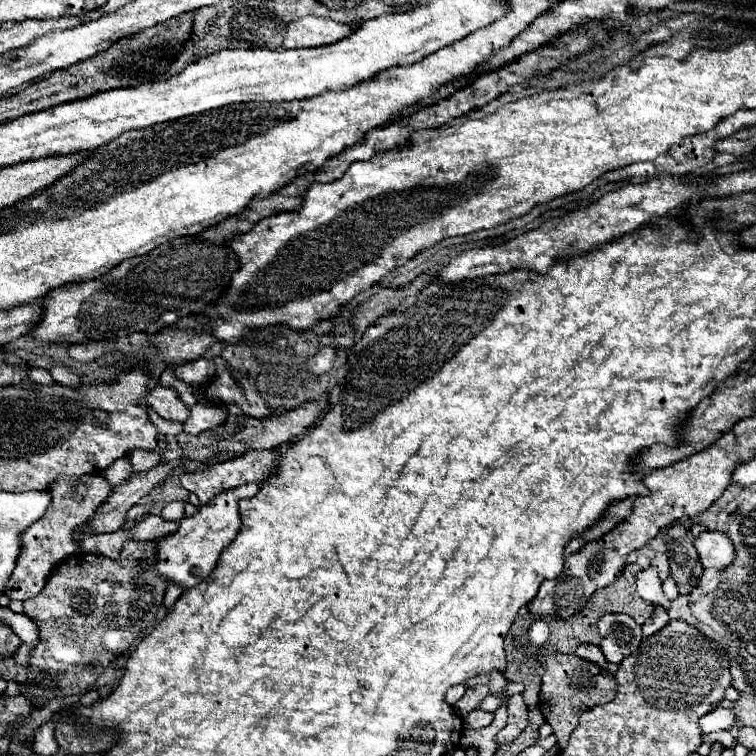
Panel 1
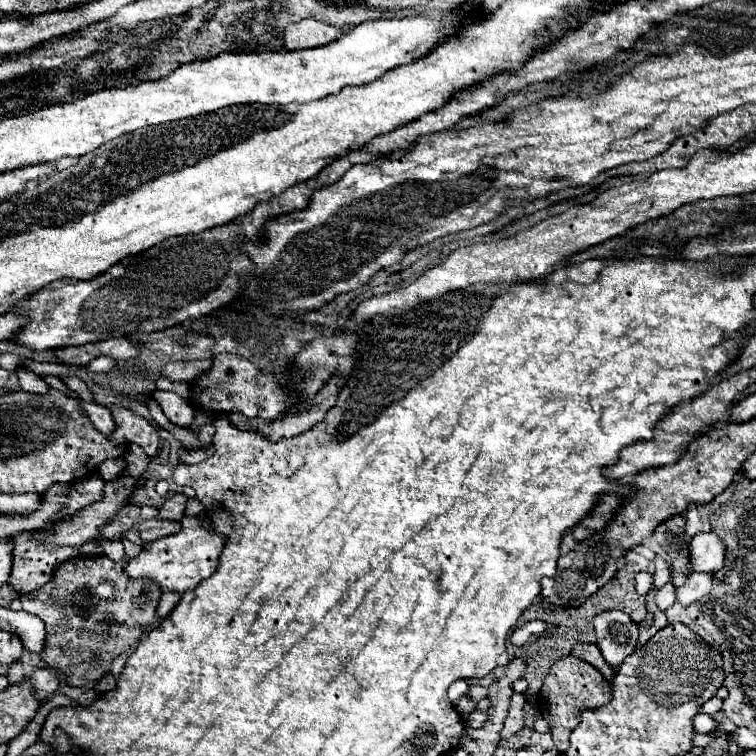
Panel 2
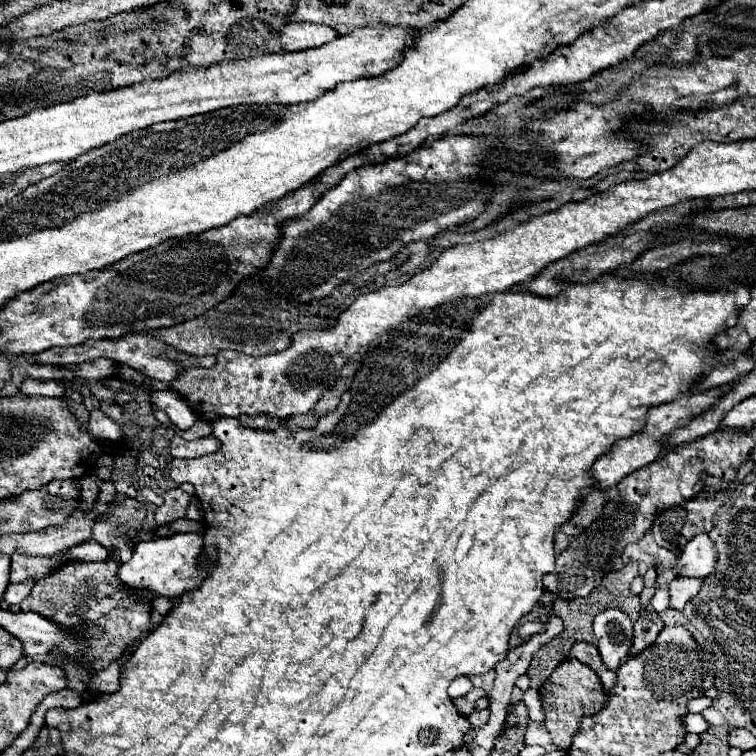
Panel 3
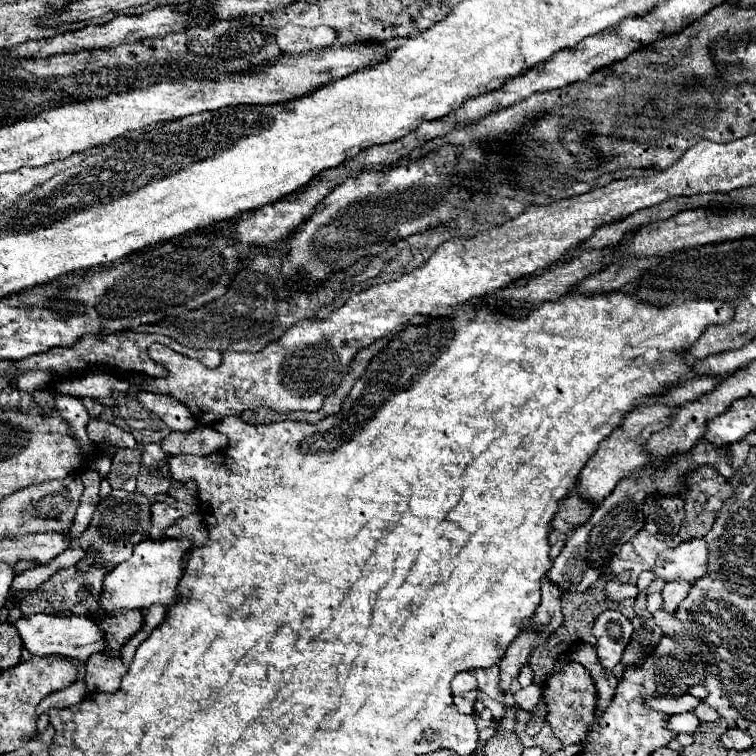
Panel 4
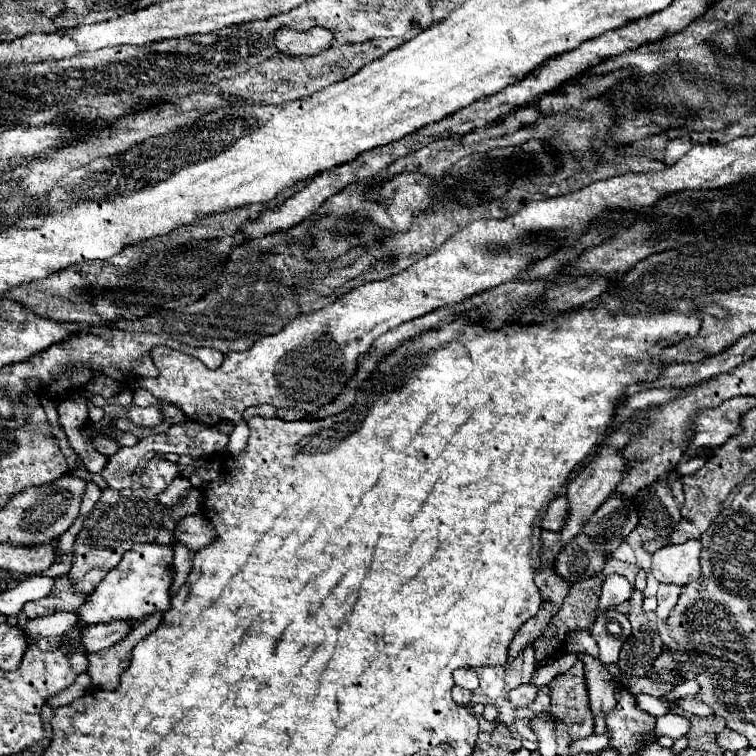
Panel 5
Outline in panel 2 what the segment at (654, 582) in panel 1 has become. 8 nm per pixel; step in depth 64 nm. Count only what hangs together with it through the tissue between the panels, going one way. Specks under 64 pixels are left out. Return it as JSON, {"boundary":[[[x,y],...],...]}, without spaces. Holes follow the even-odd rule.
{"boundary":[[[640,572],[638,578],[636,578],[636,590],[638,590],[638,594],[646,596],[652,588],[654,588],[654,576],[648,574],[648,572]]]}

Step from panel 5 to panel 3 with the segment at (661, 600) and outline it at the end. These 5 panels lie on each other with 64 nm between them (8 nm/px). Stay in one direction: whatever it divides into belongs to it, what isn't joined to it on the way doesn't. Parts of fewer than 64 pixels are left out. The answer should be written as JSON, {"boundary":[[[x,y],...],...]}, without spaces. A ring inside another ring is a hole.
{"boundary":[[[680,576],[670,584],[670,608],[682,610],[688,600],[692,600],[704,584],[704,578],[686,578]]]}

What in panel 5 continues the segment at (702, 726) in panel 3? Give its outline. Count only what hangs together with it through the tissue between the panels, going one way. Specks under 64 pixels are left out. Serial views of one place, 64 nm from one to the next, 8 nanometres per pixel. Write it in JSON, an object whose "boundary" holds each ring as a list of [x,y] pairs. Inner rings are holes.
{"boundary":[[[666,714],[658,718],[656,722],[656,736],[670,736],[670,738],[680,738],[690,730],[690,720],[678,714]]]}

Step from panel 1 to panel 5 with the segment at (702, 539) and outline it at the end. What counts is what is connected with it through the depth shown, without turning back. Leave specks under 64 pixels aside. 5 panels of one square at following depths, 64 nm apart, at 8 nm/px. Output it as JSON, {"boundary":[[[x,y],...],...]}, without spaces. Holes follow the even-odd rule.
{"boundary":[[[688,540],[684,544],[664,546],[652,556],[652,574],[664,584],[690,584],[700,578],[700,552],[702,544],[698,540]]]}

